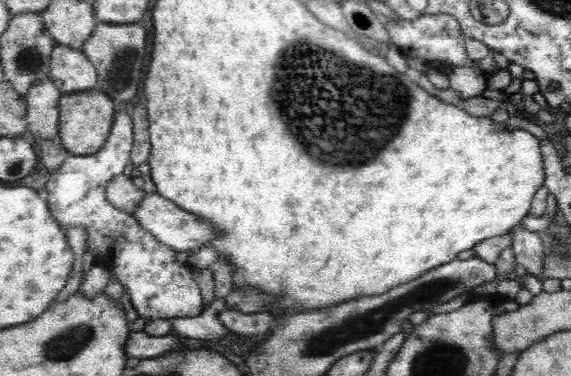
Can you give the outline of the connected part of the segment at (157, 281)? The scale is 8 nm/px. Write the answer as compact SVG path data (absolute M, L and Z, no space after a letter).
M121 110L114 114L113 124L110 133L101 150L97 150L95 154L88 156L71 155L57 170L49 173L49 180L46 182L47 199L49 210L52 212L53 219L61 224L67 232L67 229L75 228L78 225L87 230L89 238L87 238L87 247L93 253L96 260L105 265L109 270L111 277L117 277L123 288L127 289L130 301L137 309L141 323L153 319L165 318L191 318L191 316L199 316L204 311L203 296L197 288L197 282L191 278L191 272L187 266L183 266L177 260L177 252L173 247L162 244L160 240L148 230L143 229L138 221L132 216L121 210L115 209L107 202L105 196L105 187L114 176L124 174L127 165L132 162L131 148L133 148L133 120L129 116L129 112Z

